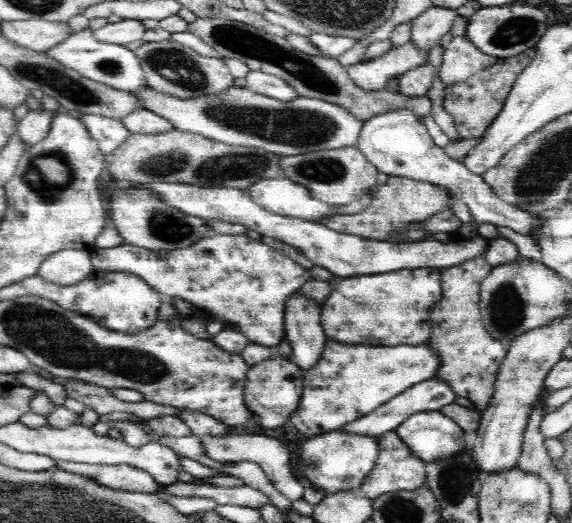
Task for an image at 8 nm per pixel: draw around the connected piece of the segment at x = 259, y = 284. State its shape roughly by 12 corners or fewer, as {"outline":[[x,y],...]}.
{"outline":[[243,235],[162,254],[97,248],[94,269],[275,349],[309,270]]}

